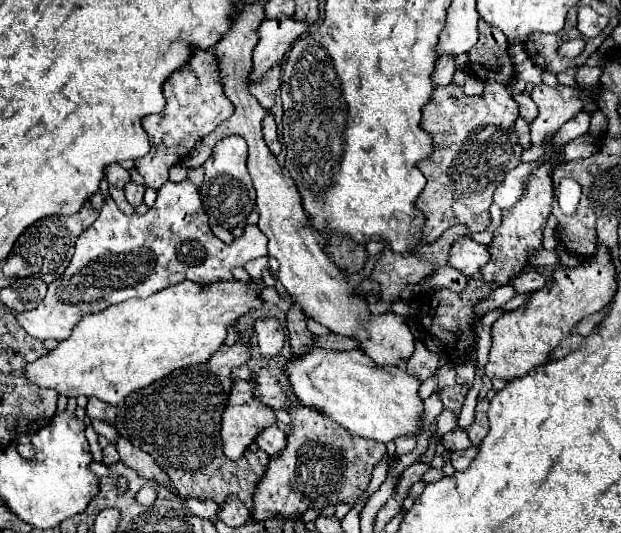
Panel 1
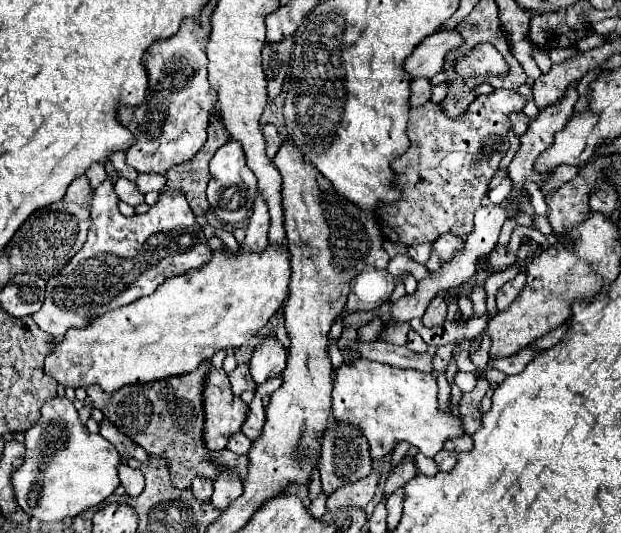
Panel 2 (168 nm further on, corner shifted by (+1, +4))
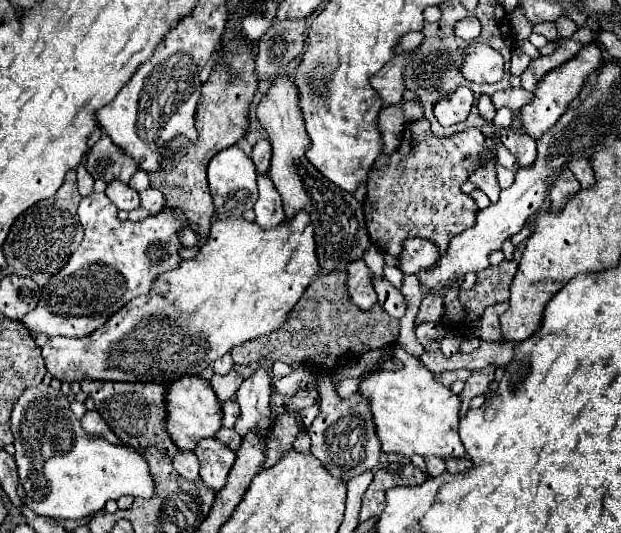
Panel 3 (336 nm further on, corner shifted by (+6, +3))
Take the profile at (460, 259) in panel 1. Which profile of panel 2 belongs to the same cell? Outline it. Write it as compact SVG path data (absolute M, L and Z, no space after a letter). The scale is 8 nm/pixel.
M441 235L435 243L433 243L433 251L431 251L431 259L427 261L427 269L429 271L441 271L441 267L447 263L447 259L453 259L453 255L457 251L461 251L461 247L465 245L465 241L457 235Z

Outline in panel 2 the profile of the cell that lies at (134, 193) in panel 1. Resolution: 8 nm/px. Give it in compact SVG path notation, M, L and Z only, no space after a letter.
M119 177L115 181L115 191L117 191L117 195L119 195L121 201L125 201L125 203L129 203L133 207L137 207L139 203L143 203L143 193L137 189L135 181L129 181L129 179Z

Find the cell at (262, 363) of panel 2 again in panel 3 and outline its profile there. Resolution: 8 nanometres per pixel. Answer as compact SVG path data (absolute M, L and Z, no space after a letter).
M264 368L256 370L256 374L242 382L240 390L236 392L236 402L240 404L240 418L234 424L234 430L240 438L250 432L262 438L264 430L272 422L270 394L270 374Z

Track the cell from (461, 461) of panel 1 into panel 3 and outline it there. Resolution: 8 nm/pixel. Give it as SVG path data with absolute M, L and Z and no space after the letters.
M428 456L428 458L424 458L424 462L426 462L426 468L428 468L428 476L440 476L446 470L446 464L444 464L442 458Z

